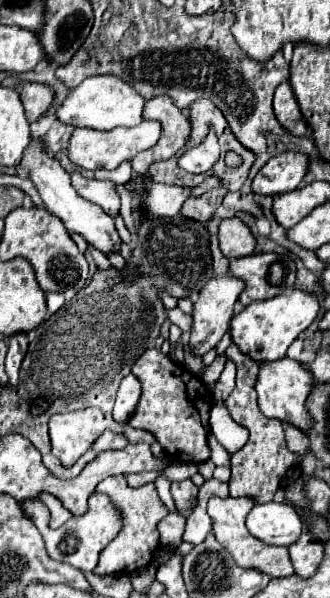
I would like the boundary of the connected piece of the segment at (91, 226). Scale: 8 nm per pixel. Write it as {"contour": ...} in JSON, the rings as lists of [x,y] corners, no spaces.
{"contour":[[[31,142],[29,148],[25,150],[23,154],[23,160],[21,160],[21,166],[23,168],[29,168],[31,170],[31,180],[35,184],[35,188],[39,190],[39,196],[43,198],[45,202],[45,208],[55,214],[69,232],[77,232],[85,238],[85,242],[97,250],[101,250],[105,256],[109,254],[115,254],[119,252],[121,248],[121,238],[119,238],[119,232],[115,228],[115,222],[111,220],[111,216],[105,216],[105,212],[101,212],[101,208],[85,198],[81,198],[75,188],[71,186],[71,178],[69,174],[61,168],[61,164],[49,156],[43,148],[41,142]]]}

